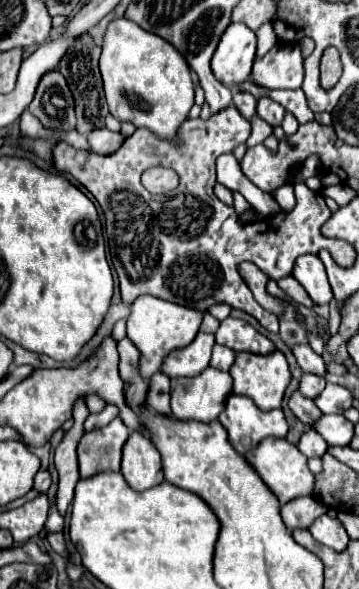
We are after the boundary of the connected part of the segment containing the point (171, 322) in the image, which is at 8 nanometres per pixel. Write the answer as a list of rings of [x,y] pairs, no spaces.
[[[140,295],[136,301],[130,305],[130,317],[128,317],[128,339],[140,349],[142,361],[140,361],[140,373],[148,379],[152,377],[160,365],[162,359],[168,351],[186,347],[188,343],[194,341],[198,329],[202,323],[202,313],[192,311],[190,307],[180,307],[170,301],[156,299],[152,295]]]

